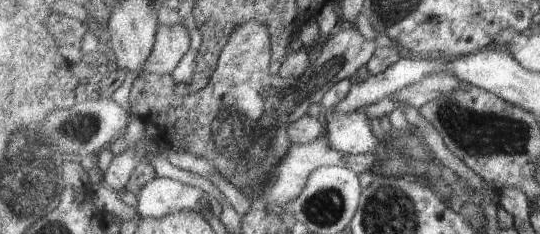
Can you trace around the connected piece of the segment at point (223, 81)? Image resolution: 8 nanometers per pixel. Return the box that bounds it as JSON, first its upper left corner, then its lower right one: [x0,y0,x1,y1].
[129,20,378,198]

